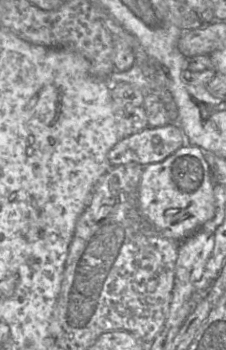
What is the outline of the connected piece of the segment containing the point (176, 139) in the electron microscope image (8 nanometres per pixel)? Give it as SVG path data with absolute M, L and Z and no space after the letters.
M177 122L155 128L145 128L120 140L108 153L112 166L124 163L139 163L143 167L163 161L187 144Z

